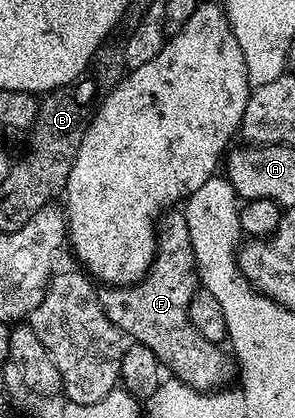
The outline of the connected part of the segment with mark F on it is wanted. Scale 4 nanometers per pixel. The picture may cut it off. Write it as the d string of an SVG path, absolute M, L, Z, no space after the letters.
M169 208L158 222L156 234L156 258L148 268L148 274L135 285L121 285L119 287L104 287L99 290L100 303L103 311L109 316L111 323L121 330L133 342L150 347L165 370L176 373L177 382L191 385L193 389L201 391L215 391L227 386L228 381L237 376L238 366L227 352L220 350L221 346L214 341L202 339L198 331L192 329L188 318L188 304L194 299L198 291L198 280L195 263L194 248L191 246L190 231L187 230L185 214L178 208Z

